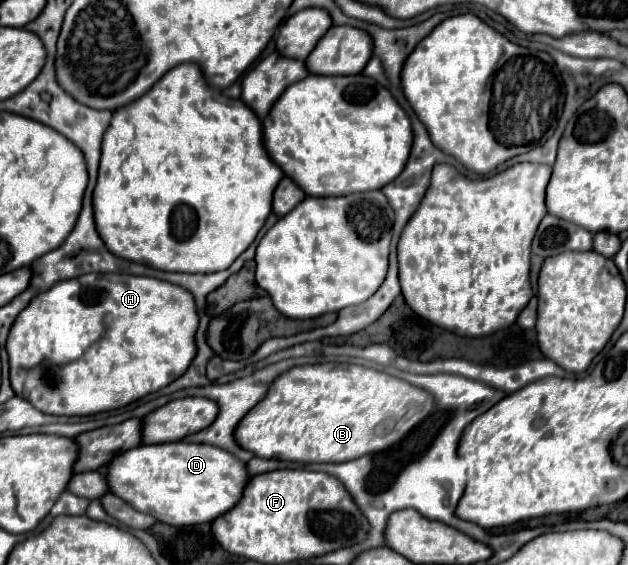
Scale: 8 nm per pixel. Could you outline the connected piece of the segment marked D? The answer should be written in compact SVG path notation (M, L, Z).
M184 440L130 448L118 454L106 472L106 484L112 494L120 496L134 510L150 514L170 526L212 522L240 500L248 478L246 464L236 460L230 452Z

